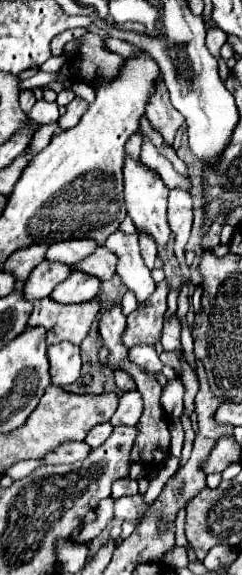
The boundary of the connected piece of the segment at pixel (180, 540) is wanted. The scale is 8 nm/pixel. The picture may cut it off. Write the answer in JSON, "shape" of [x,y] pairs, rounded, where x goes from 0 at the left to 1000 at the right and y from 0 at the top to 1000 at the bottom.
{"shape":[[[744,887],[727,903],[723,948],[752,953],[764,953],[781,944],[760,923],[764,901],[764,887]]]}

